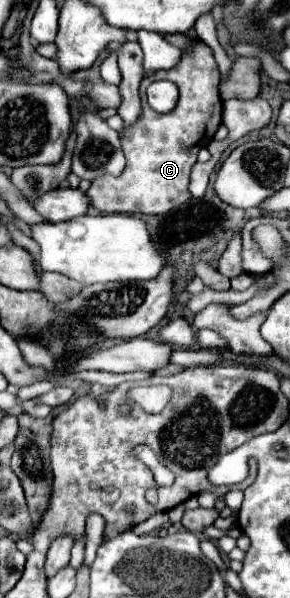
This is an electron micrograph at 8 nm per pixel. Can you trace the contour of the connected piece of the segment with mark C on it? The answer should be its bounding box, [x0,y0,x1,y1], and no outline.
[86,40,222,214]

